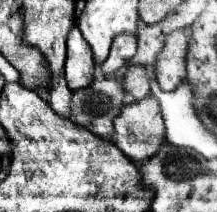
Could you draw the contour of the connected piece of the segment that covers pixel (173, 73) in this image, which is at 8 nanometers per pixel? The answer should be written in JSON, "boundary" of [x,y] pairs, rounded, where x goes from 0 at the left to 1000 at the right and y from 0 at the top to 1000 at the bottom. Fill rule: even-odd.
{"boundary":[[[848,137],[802,146],[765,175],[728,278],[719,278],[719,382],[737,410],[811,420],[820,392],[848,382],[857,354],[857,231],[866,231],[866,156]]]}

